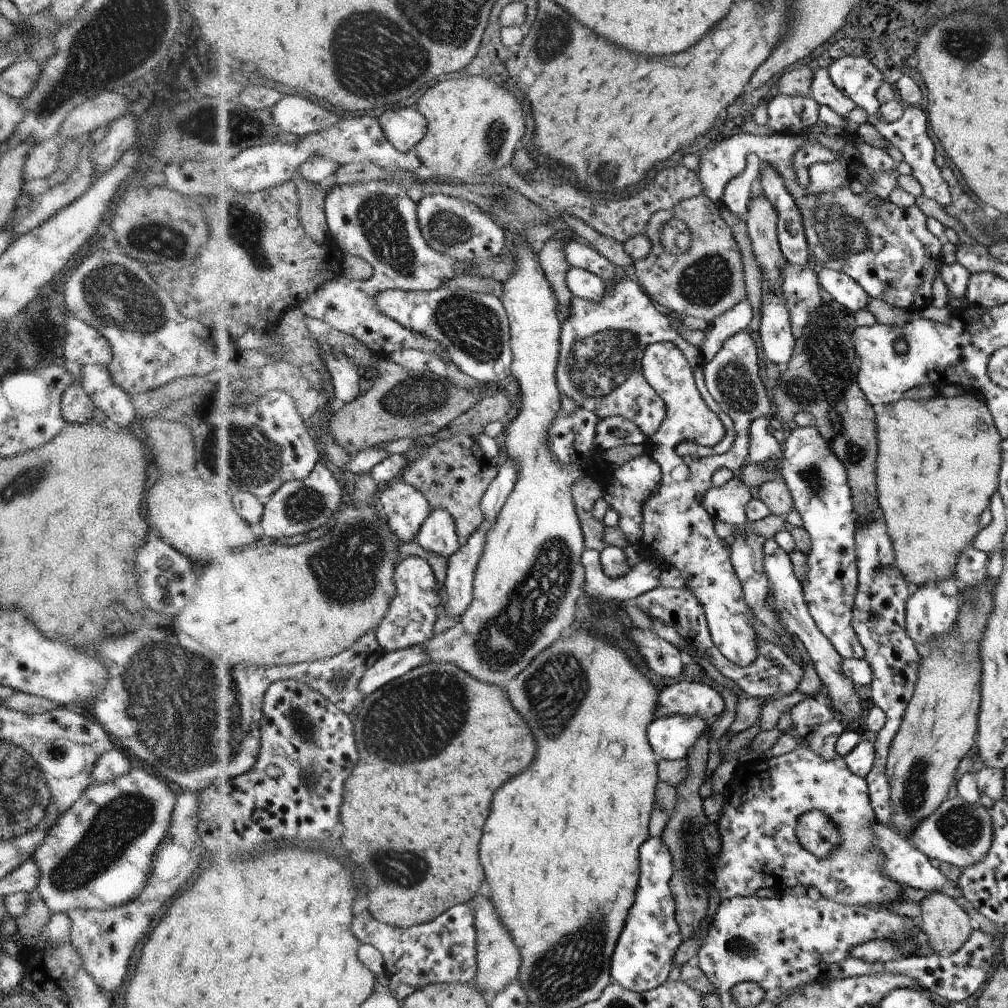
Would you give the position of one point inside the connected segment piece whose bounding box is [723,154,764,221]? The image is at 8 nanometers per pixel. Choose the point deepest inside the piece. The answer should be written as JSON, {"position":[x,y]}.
{"position":[738,192]}

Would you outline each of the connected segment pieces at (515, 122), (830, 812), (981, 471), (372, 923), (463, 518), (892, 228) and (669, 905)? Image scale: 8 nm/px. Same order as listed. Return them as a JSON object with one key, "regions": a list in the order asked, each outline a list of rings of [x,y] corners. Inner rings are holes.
{"regions":[[[[466,76],[439,82],[417,104],[422,114],[429,118],[428,136],[417,146],[425,172],[442,178],[458,178],[466,183],[478,183],[480,176],[486,176],[504,168],[512,160],[512,150],[516,152],[518,142],[524,136],[524,112],[516,96],[508,94],[502,84],[486,80],[484,76]]],[[[799,741],[799,743],[798,748],[794,748],[794,750],[787,754],[771,757],[770,759],[752,759],[737,767],[736,777],[732,780],[730,787],[724,794],[724,796],[726,796],[725,802],[722,806],[720,818],[716,822],[718,832],[720,833],[720,852],[718,852],[716,856],[714,856],[714,854],[704,854],[704,856],[706,856],[704,860],[706,860],[707,864],[710,866],[707,870],[706,881],[704,882],[704,884],[706,884],[706,892],[710,895],[713,890],[716,890],[720,894],[720,898],[723,900],[726,898],[731,899],[734,897],[752,896],[757,890],[760,890],[760,888],[763,887],[776,888],[782,891],[785,888],[792,888],[795,886],[805,886],[806,888],[814,886],[814,888],[817,888],[821,892],[822,897],[833,900],[838,904],[865,907],[872,906],[875,908],[885,907],[888,906],[888,904],[892,904],[892,902],[906,899],[905,888],[910,888],[910,886],[894,882],[892,878],[888,878],[888,876],[882,874],[882,870],[880,870],[880,864],[882,864],[884,856],[882,856],[882,852],[880,852],[878,848],[874,848],[874,830],[872,830],[872,826],[877,823],[877,817],[874,810],[870,807],[868,784],[866,783],[865,778],[854,774],[853,771],[849,769],[849,766],[846,766],[844,757],[838,756],[838,758],[834,758],[834,760],[824,760],[822,756],[818,756],[816,752],[812,752],[812,750],[808,748],[806,742]],[[812,810],[820,810],[820,812],[824,812],[824,814],[836,824],[836,828],[838,828],[838,832],[840,832],[840,836],[842,836],[840,846],[836,846],[836,848],[830,852],[828,858],[816,858],[812,852],[806,850],[806,848],[801,845],[797,838],[798,821],[801,820],[802,814],[812,812]]],[[[969,392],[952,397],[938,393],[929,400],[902,397],[877,414],[878,504],[892,540],[896,568],[913,588],[954,577],[958,556],[981,531],[980,514],[1000,489],[1002,439],[985,401]]],[[[471,903],[459,904],[445,912],[440,918],[418,926],[408,927],[394,926],[384,923],[372,916],[363,906],[357,911],[354,921],[354,932],[358,938],[366,944],[379,948],[386,958],[386,975],[390,978],[389,987],[400,1002],[414,996],[418,990],[432,986],[433,984],[448,984],[451,982],[470,982],[477,974],[477,931],[476,911]]],[[[453,434],[451,439],[437,442],[428,439],[421,445],[419,451],[412,455],[411,460],[409,468],[403,473],[405,480],[426,494],[432,510],[444,508],[454,516],[461,543],[465,545],[470,534],[484,522],[481,500],[497,478],[496,468],[490,466],[490,460],[482,453],[472,437],[465,434]]],[[[850,184],[834,192],[810,194],[795,199],[795,203],[802,216],[807,243],[814,257],[821,260],[827,269],[845,272],[862,286],[866,294],[875,299],[885,300],[890,306],[911,312],[934,306],[934,280],[938,278],[938,272],[943,277],[942,250],[946,250],[946,246],[943,246],[946,242],[942,242],[942,238],[938,238],[929,230],[928,218],[916,203],[902,208],[889,200],[878,200],[868,191],[855,194]]],[[[649,836],[646,850],[642,850],[642,890],[638,890],[638,902],[630,912],[630,922],[618,938],[618,954],[614,954],[614,983],[628,990],[642,993],[657,989],[668,980],[674,958],[684,935],[677,923],[677,906],[670,887],[673,880],[674,862],[669,847],[661,836]]]]}

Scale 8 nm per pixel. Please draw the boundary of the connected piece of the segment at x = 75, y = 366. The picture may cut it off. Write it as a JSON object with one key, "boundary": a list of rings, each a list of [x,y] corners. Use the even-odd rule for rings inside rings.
{"boundary":[[[66,362],[66,370],[74,376],[74,382],[70,388],[64,392],[61,402],[62,418],[67,423],[84,427],[88,421],[92,420],[92,412],[95,406],[92,399],[82,388],[82,368],[77,362]]]}

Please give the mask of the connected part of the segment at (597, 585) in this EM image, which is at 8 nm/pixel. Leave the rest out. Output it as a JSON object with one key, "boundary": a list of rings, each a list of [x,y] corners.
{"boundary":[[[585,549],[581,554],[581,563],[585,567],[585,595],[596,602],[610,600],[634,600],[637,596],[660,586],[661,567],[648,561],[640,561],[631,567],[622,578],[608,578],[600,570],[601,552]]]}

